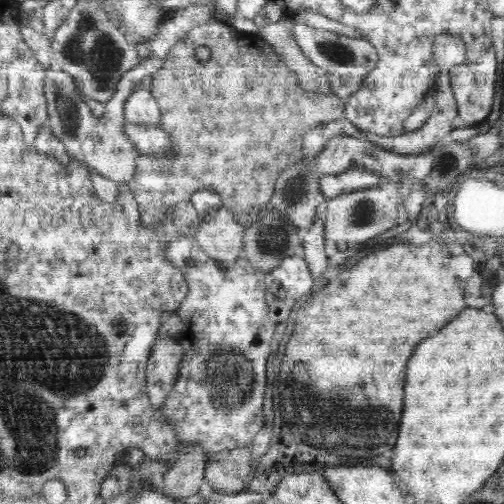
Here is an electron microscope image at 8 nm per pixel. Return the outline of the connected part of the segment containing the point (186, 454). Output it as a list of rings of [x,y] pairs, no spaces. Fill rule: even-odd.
[[[186,446],[173,467],[162,478],[162,494],[174,500],[184,500],[198,493],[205,478],[207,459],[201,446]]]

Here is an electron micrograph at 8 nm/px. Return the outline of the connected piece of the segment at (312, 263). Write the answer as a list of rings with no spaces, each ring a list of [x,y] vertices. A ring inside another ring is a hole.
[[[316,220],[309,229],[302,233],[304,259],[313,278],[330,273],[328,257],[324,251],[325,226],[324,220]]]

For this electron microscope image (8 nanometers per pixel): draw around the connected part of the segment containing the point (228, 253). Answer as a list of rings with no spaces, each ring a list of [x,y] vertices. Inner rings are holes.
[[[222,205],[212,216],[202,219],[194,237],[210,258],[231,267],[242,256],[245,229]]]

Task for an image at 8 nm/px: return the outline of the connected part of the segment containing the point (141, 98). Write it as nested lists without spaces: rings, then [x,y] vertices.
[[[146,88],[135,90],[126,99],[124,116],[125,120],[132,124],[160,126],[157,100]]]

